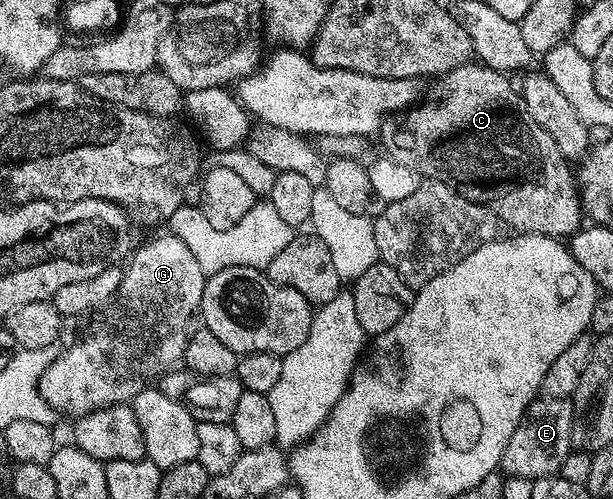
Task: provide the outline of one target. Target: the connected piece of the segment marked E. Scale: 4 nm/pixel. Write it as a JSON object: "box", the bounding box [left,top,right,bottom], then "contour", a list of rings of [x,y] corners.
{"box":[499,397,572,481],"contour":[[[562,397],[536,399],[517,423],[513,435],[509,435],[509,443],[505,443],[505,451],[499,460],[499,469],[507,477],[536,481],[538,477],[558,473],[561,463],[570,452],[572,452],[570,400]]]}

